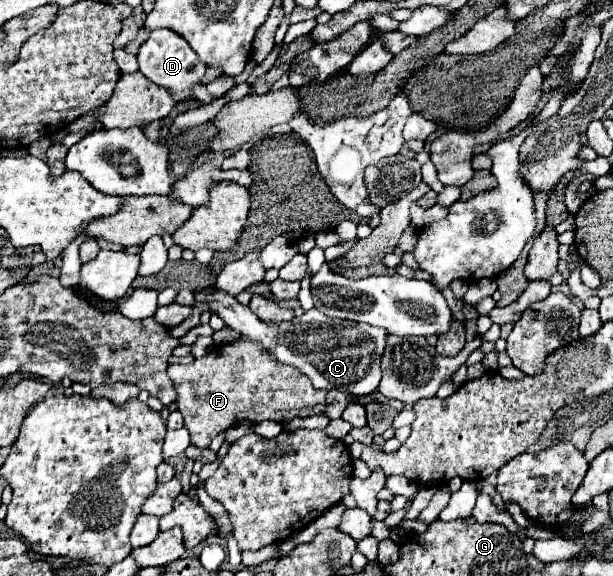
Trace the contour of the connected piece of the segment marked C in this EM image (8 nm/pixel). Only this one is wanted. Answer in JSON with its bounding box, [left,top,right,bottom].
[195,287,387,395]

